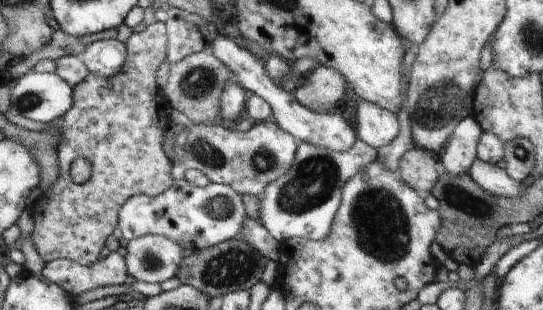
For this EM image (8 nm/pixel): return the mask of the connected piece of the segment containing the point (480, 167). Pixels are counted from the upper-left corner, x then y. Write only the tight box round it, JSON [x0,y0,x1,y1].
[469,160,522,199]

